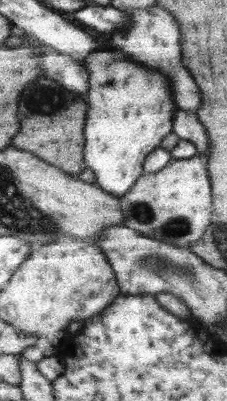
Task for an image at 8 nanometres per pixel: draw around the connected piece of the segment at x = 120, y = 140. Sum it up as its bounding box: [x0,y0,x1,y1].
[84,50,177,198]

